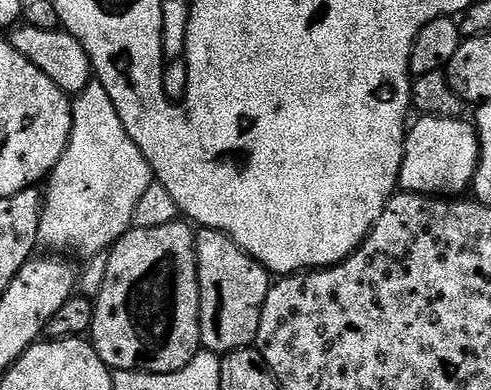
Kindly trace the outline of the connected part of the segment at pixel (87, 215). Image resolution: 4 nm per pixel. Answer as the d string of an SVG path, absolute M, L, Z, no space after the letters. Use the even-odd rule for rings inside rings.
M88 84L71 105L72 133L58 166L46 181L48 192L46 188L43 193L39 243L56 252L99 257L132 227L154 229L177 219L180 211L174 198L164 186L154 182L152 168L142 150L134 146L130 134L126 134L106 86Z

